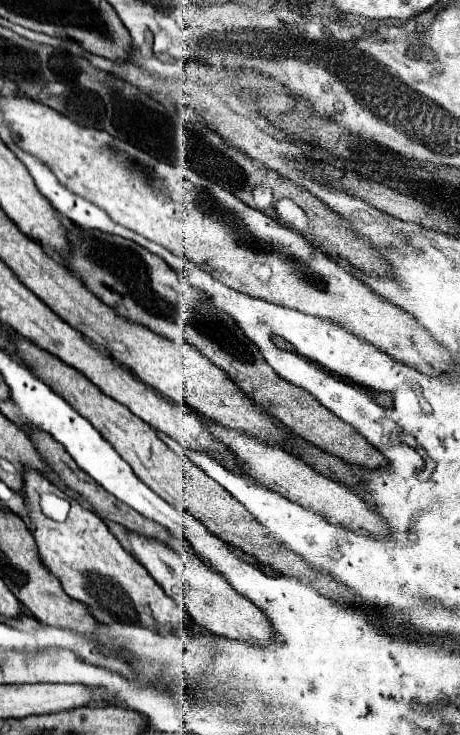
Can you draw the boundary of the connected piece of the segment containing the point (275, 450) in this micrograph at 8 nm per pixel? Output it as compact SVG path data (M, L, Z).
M200 416L200 418L206 424L208 432L232 452L232 456L240 464L242 472L246 476L250 476L252 480L256 480L258 484L262 484L262 486L282 494L284 498L288 498L292 502L308 506L314 512L320 512L322 516L326 516L334 524L342 524L342 526L354 528L358 532L368 532L368 534L376 534L376 536L380 536L380 534L384 536L388 532L386 522L380 516L376 516L356 494L352 494L340 482L334 482L334 480L314 472L306 462L302 462L300 458L292 456L284 448L272 446L272 444L264 444L262 440L256 440L254 436L244 436L244 432L236 432L232 428L224 428L224 424L216 424L214 420L208 420L204 416Z

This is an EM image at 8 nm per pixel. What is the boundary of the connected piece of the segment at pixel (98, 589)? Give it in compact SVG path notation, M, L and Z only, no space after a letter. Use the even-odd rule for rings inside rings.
M24 468L24 504L28 508L28 518L34 526L32 536L38 546L38 556L42 564L60 580L64 592L88 608L96 612L98 618L116 620L122 624L134 624L134 626L174 626L182 634L192 632L192 622L188 620L188 612L180 608L170 596L162 592L162 588L154 582L154 578L148 574L148 570L132 556L128 554L122 544L114 538L114 534L108 530L104 520L82 508L78 500L70 498L60 486L56 486L52 480L48 480L40 472L32 472L32 468ZM44 492L58 494L70 502L70 514L64 522L54 522L46 518L40 510L40 496ZM142 604L150 604L152 614L142 612Z

